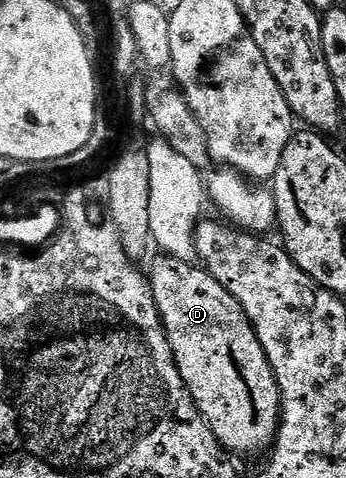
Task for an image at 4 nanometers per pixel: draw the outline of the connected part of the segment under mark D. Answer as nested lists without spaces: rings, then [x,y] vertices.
[[[160,253],[157,256],[146,267],[146,278],[152,290],[154,305],[158,305],[160,320],[170,341],[178,373],[200,410],[200,415],[208,422],[225,452],[233,456],[263,456],[271,452],[276,442],[276,430],[280,427],[280,386],[262,349],[262,341],[258,341],[254,325],[246,317],[242,305],[238,305],[230,292],[222,289],[222,285],[218,285],[218,281],[214,281],[212,274],[205,271],[203,266],[175,259],[173,255]]]

